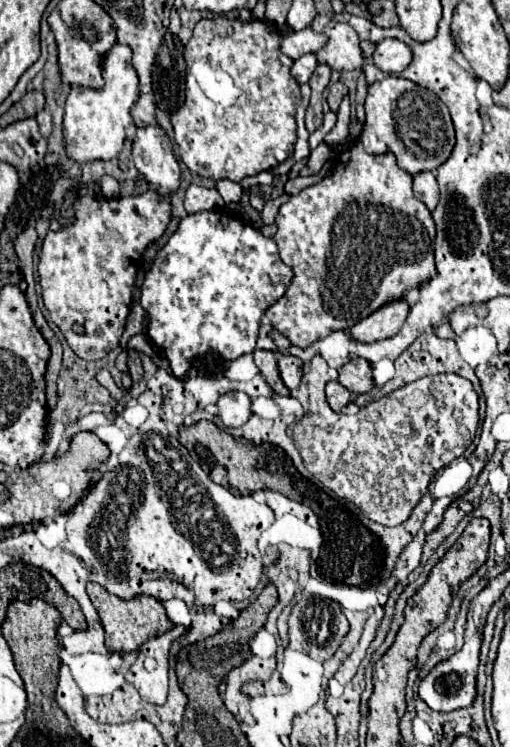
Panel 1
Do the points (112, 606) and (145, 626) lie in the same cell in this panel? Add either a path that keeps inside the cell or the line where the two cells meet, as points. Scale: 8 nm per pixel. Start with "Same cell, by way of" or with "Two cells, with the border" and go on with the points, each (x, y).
Same cell, by way of (141, 631)

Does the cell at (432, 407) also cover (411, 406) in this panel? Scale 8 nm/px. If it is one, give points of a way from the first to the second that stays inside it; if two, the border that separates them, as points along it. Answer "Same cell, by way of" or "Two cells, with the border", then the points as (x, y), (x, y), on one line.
Same cell, by way of (428, 397)

